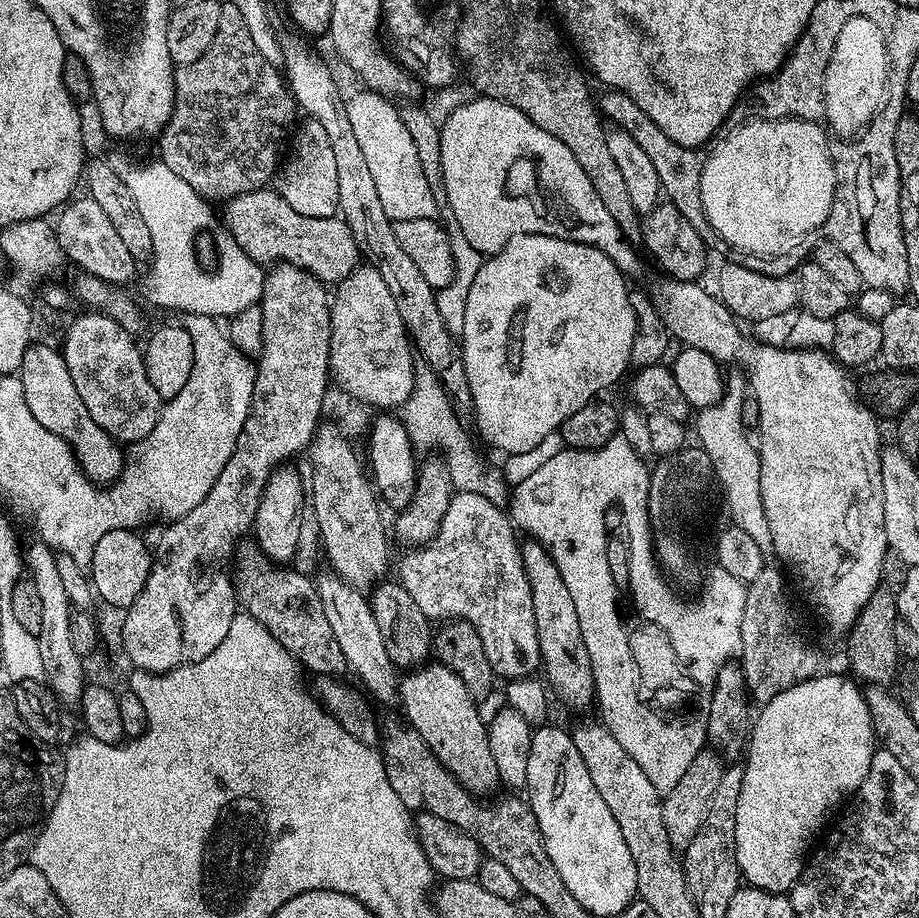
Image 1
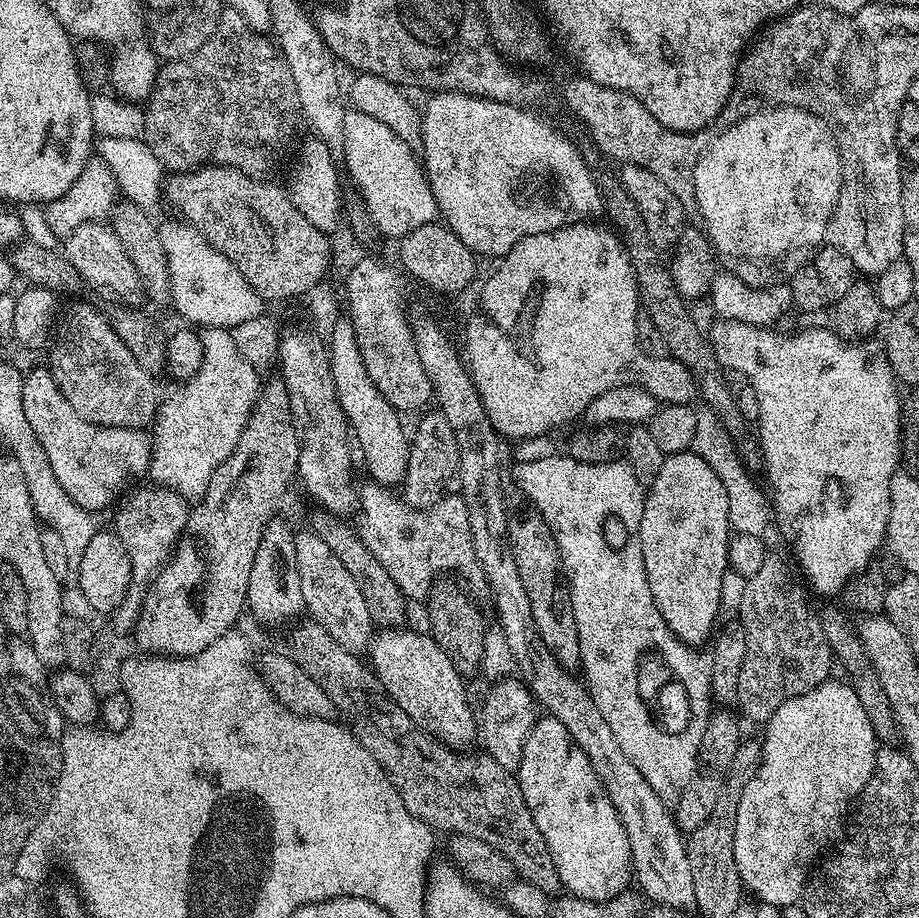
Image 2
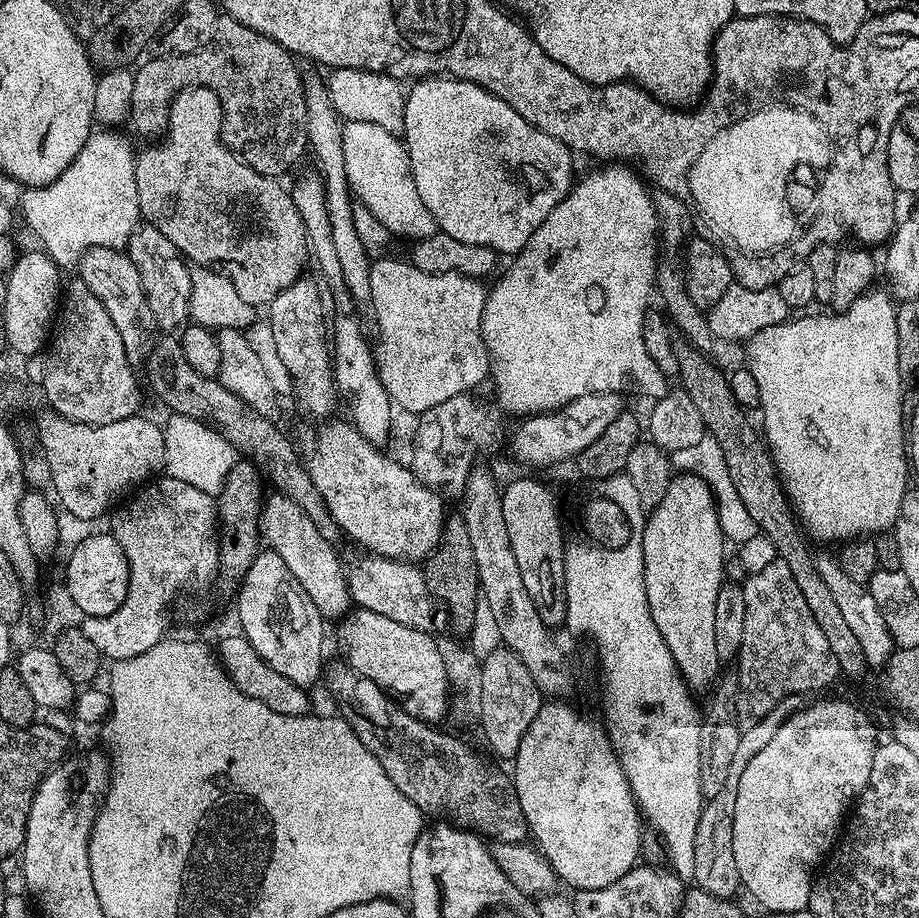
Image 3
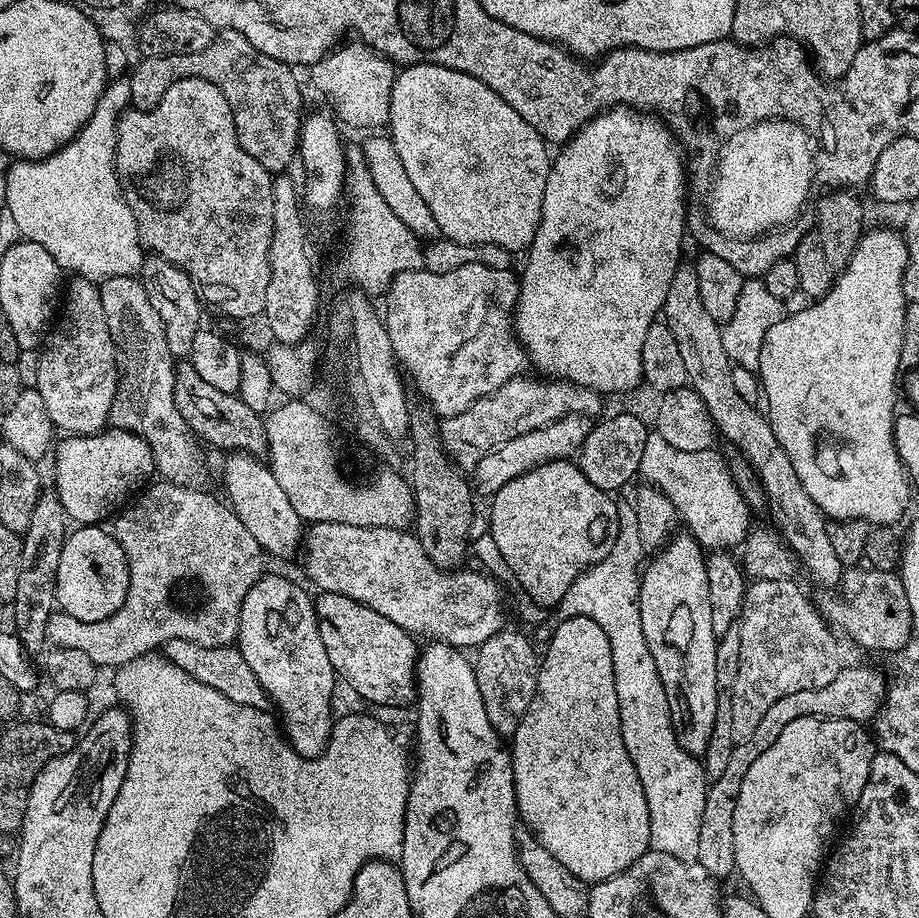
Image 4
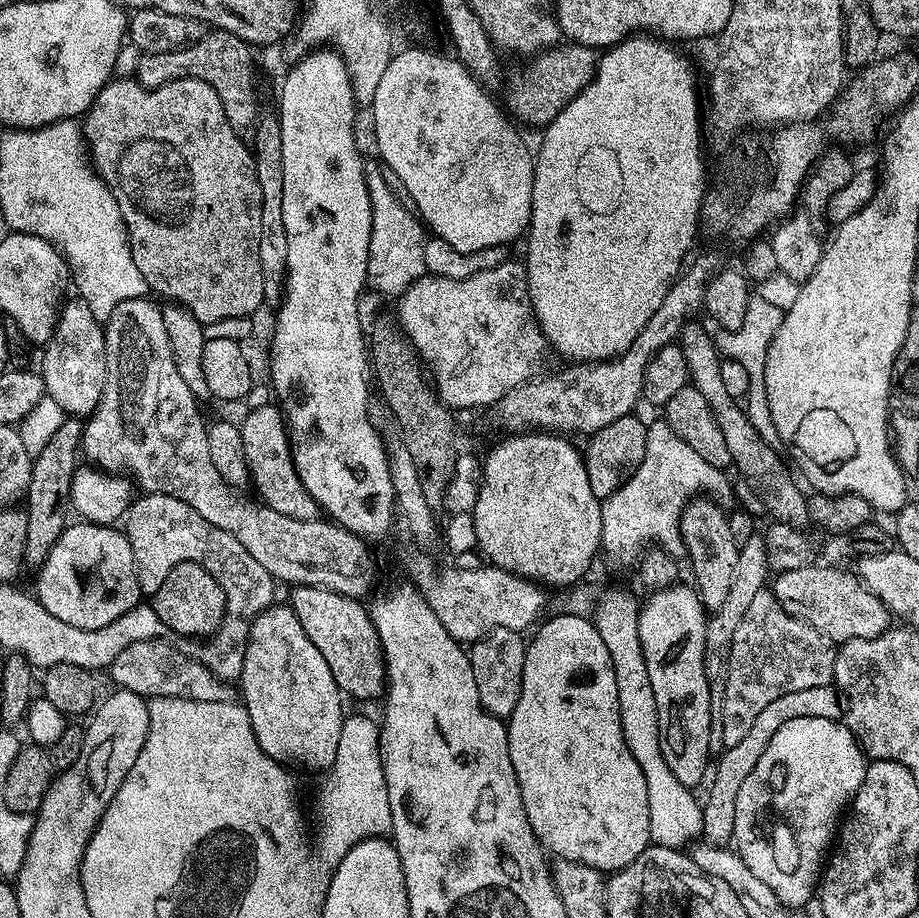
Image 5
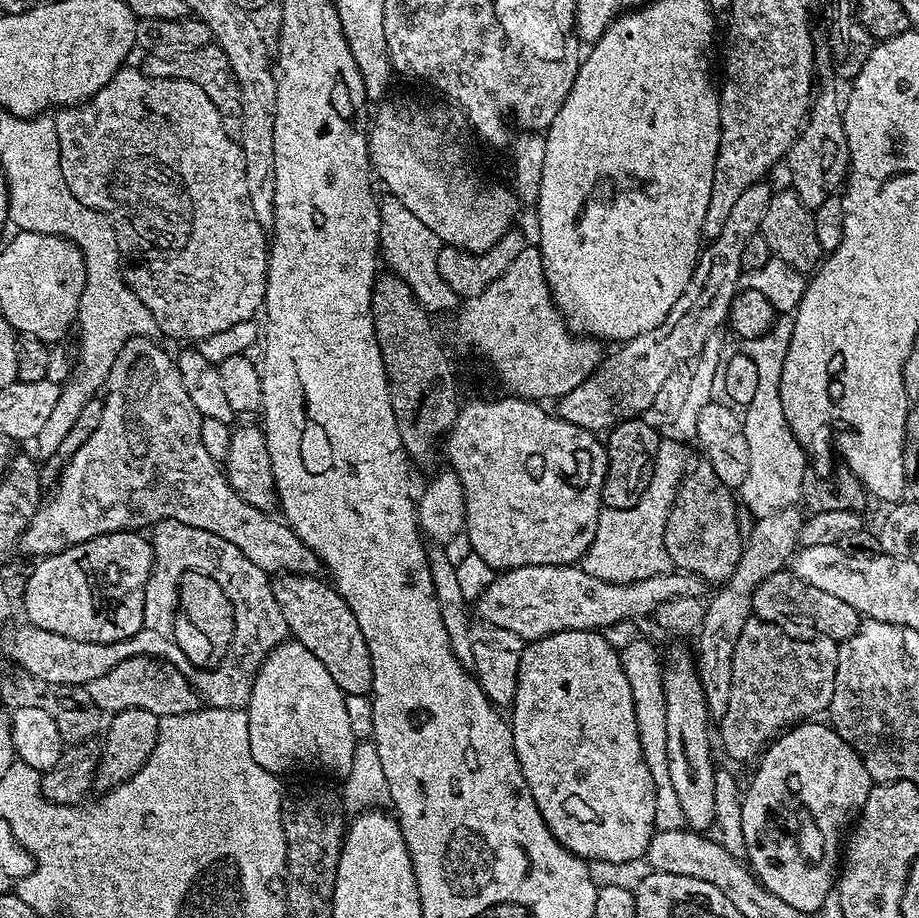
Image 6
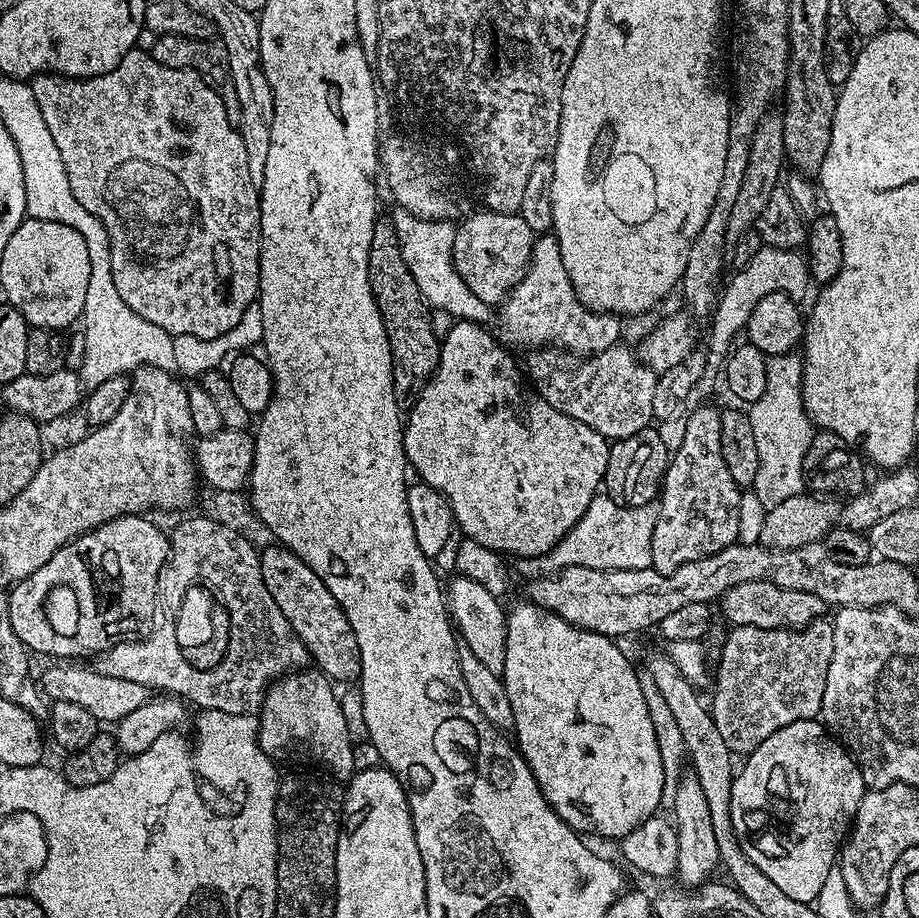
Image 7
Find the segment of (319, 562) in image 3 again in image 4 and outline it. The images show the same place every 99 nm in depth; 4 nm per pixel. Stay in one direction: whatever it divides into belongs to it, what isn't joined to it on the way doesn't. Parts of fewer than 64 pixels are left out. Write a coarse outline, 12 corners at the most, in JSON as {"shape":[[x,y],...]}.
{"shape":[[229,451],[224,492],[265,553],[301,551],[305,521],[271,468]]}

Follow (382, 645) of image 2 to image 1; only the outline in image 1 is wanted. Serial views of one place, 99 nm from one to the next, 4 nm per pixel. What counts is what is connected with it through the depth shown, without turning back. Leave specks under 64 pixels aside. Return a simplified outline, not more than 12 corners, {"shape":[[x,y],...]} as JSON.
{"shape":[[428,662],[399,681],[407,721],[468,791],[502,781],[466,682]]}

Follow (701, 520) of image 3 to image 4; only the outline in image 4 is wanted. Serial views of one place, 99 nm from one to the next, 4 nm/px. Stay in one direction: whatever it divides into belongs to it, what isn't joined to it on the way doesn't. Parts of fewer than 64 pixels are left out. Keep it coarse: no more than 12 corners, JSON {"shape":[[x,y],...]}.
{"shape":[[673,535],[640,578],[670,722],[703,757],[718,710],[706,552]]}

